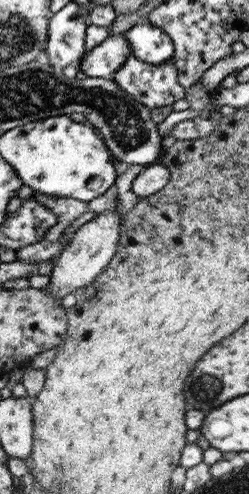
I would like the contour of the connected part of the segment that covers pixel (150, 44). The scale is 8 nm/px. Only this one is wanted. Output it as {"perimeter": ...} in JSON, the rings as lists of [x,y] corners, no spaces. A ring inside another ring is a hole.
{"perimeter":[[[151,23],[134,24],[125,32],[125,37],[131,45],[133,57],[145,63],[161,65],[175,56],[172,38]]]}

